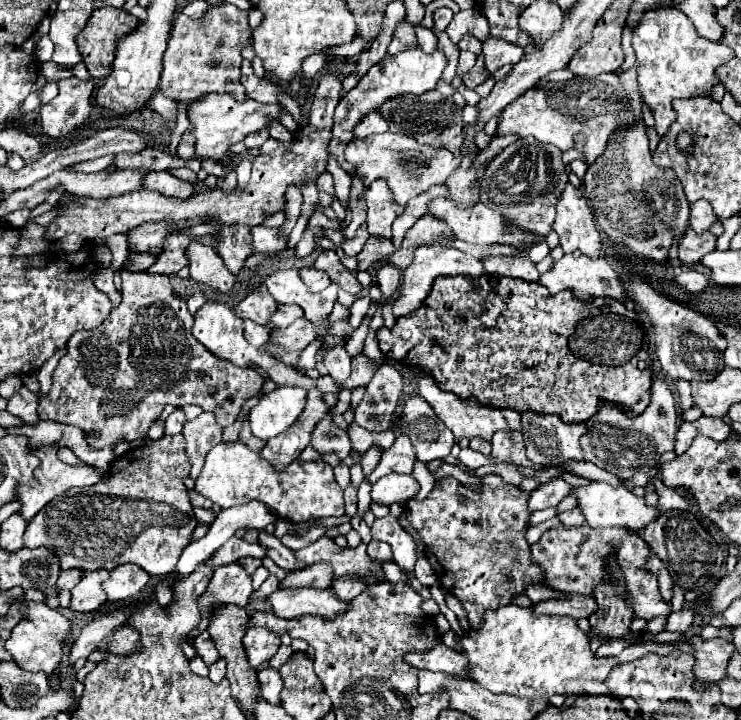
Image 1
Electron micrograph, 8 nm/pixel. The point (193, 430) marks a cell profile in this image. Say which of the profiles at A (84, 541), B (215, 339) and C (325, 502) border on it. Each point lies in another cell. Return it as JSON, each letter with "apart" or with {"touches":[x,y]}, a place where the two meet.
{"A":{"touches":[185,454]},"B":"apart","C":{"touches":[204,460]}}

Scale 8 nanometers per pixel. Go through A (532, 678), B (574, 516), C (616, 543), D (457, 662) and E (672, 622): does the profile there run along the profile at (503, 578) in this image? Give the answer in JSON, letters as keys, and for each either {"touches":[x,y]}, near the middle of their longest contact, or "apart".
{"A":{"touches":[486,611]},"B":"apart","C":{"touches":[536,564]},"D":"apart","E":"apart"}

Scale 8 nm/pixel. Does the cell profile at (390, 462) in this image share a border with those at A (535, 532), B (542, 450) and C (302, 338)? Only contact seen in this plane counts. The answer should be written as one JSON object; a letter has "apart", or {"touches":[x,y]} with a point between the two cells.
{"A":"apart","B":"apart","C":"apart"}

